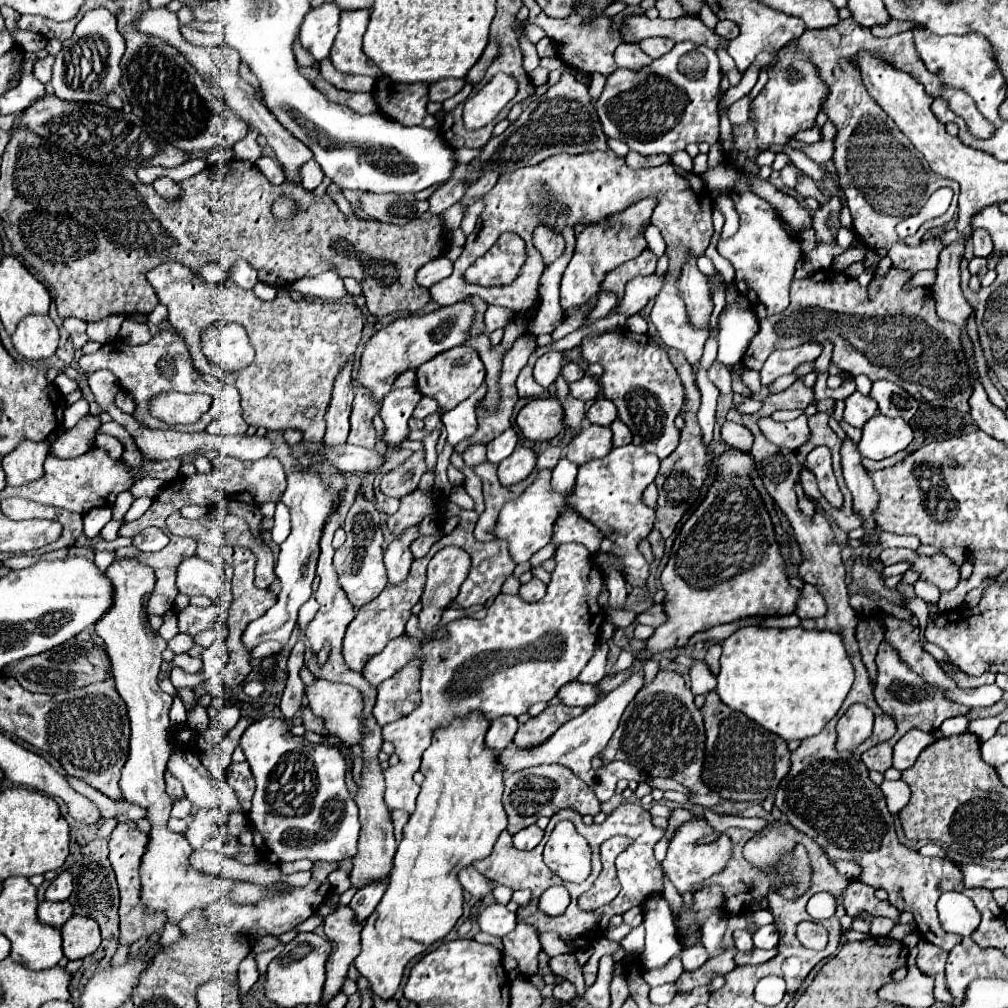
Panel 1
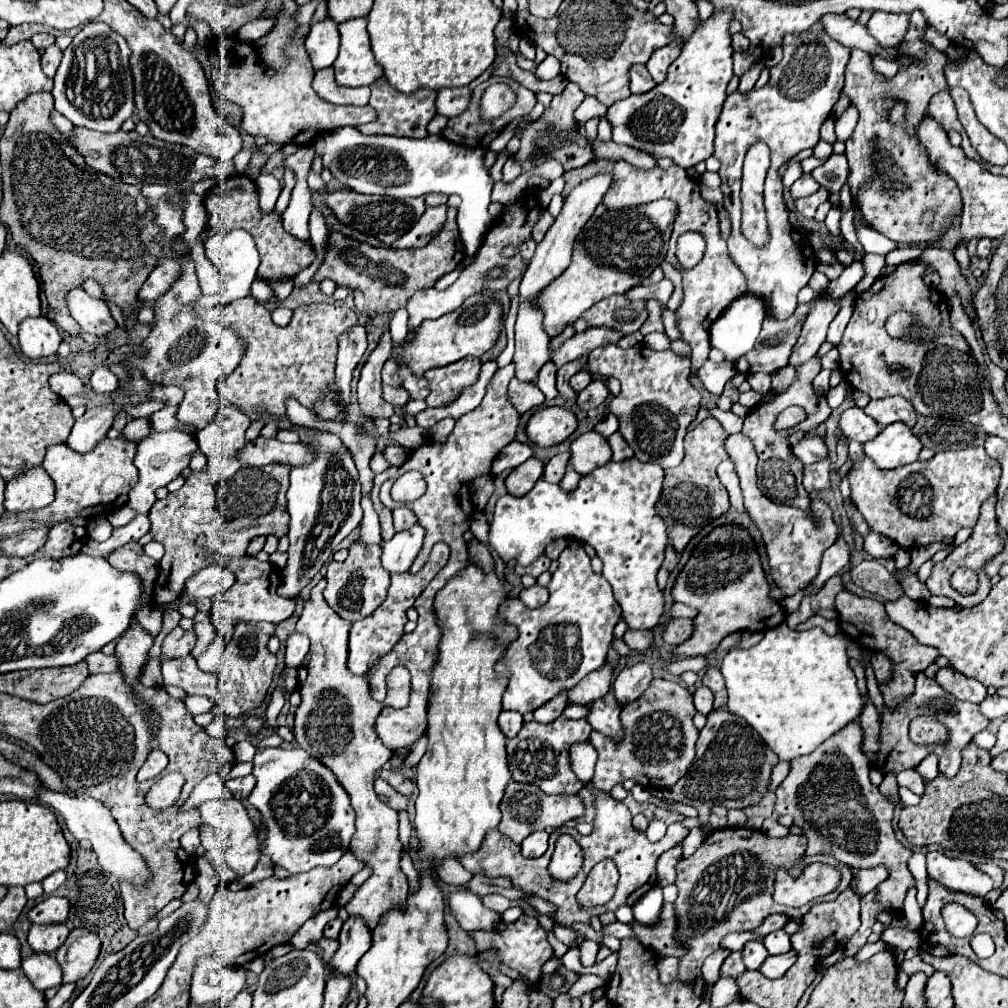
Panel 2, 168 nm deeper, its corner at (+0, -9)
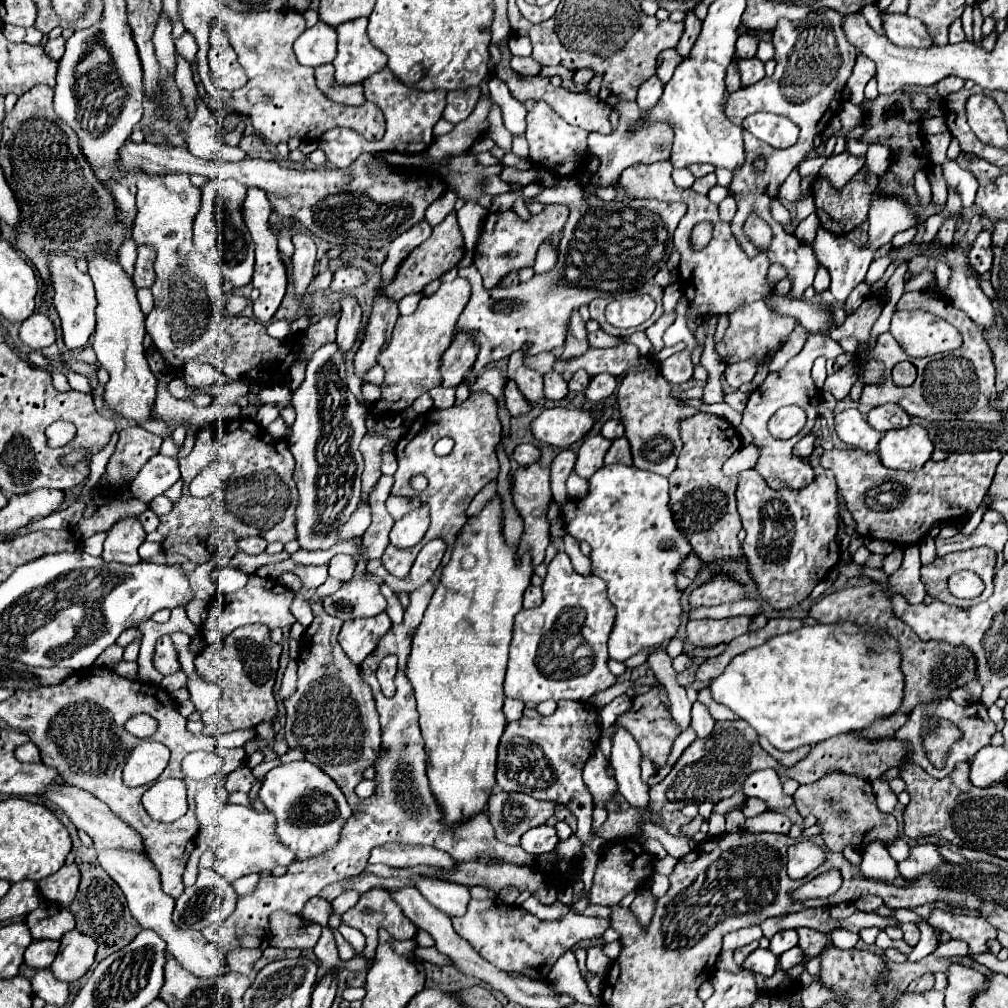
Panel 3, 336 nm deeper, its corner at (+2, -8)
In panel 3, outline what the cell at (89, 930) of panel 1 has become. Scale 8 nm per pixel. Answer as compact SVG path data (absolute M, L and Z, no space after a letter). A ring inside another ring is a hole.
M71 930L69 934L65 934L65 938L61 938L59 954L51 964L53 976L61 982L79 980L91 968L95 950L97 942L91 936L81 934L79 930Z

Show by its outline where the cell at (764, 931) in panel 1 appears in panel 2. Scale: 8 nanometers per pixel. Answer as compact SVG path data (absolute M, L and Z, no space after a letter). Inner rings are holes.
M785 931L769 933L767 937L763 937L763 945L765 945L769 955L781 955L781 953L787 953L791 949L791 941L789 941L789 935Z

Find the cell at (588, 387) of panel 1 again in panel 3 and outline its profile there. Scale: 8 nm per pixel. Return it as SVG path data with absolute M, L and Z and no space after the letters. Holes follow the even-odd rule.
M599 374L599 376L593 376L587 390L585 390L585 396L587 400L591 402L599 402L599 400L605 400L609 398L617 388L617 378L611 376L611 374Z

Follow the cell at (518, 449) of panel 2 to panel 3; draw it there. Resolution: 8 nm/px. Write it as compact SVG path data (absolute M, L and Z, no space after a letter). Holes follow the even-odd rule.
M519 444L513 452L513 458L521 464L521 466L529 466L533 462L539 462L541 458L541 450L533 444Z

